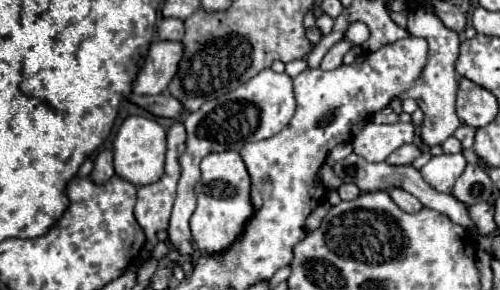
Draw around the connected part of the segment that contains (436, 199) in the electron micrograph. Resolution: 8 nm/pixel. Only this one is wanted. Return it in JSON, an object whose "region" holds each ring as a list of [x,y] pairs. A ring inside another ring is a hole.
{"region":[[[351,153],[347,159],[343,159],[339,165],[335,165],[333,171],[335,171],[345,183],[355,183],[361,191],[377,191],[377,189],[385,191],[385,189],[391,189],[391,187],[403,187],[405,191],[409,191],[411,195],[415,195],[415,197],[423,203],[423,207],[441,211],[443,215],[449,215],[449,219],[453,219],[453,223],[465,227],[465,229],[471,231],[471,233],[477,233],[477,231],[475,231],[475,223],[473,223],[473,219],[469,217],[469,209],[465,207],[465,203],[453,199],[453,195],[449,195],[449,193],[433,191],[433,187],[429,187],[429,185],[421,179],[421,173],[419,173],[415,167],[411,167],[411,165],[393,167],[393,165],[389,165],[389,163],[385,163],[385,161],[383,161],[383,163],[369,163],[369,161],[365,161],[361,155]]]}

